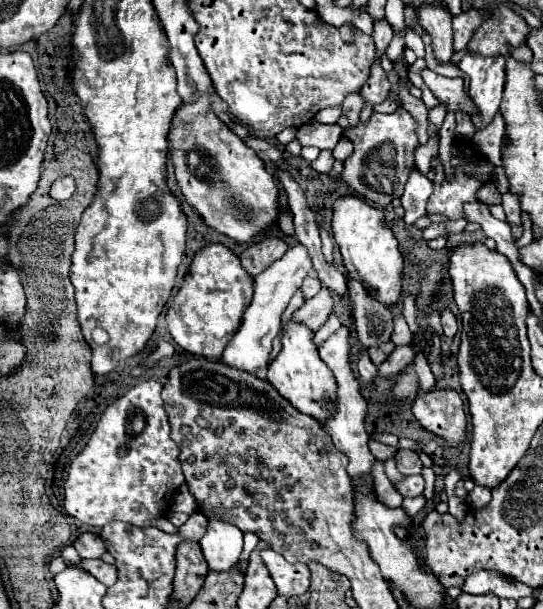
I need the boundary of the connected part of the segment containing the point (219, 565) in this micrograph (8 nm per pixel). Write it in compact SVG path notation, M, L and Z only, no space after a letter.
M218 513L208 517L208 527L200 539L202 553L214 571L230 569L238 563L242 553L242 531L234 525L228 525Z

